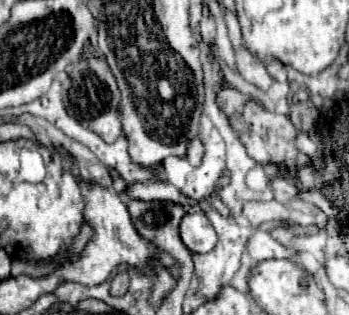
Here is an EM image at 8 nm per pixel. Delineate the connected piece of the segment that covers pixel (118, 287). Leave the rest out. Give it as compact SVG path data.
M118 273L114 279L112 279L112 283L110 283L110 293L114 295L114 297L122 297L126 291L128 291L128 273Z

